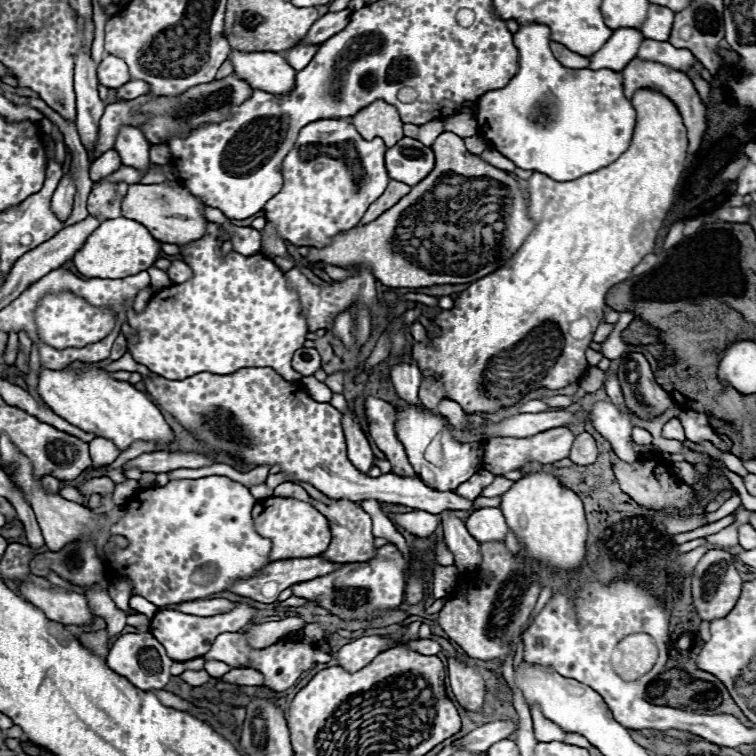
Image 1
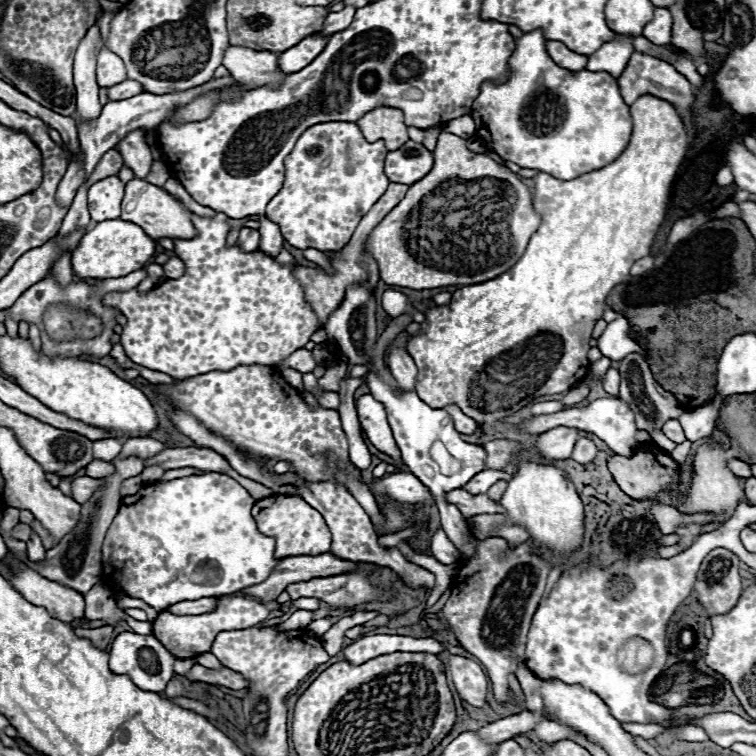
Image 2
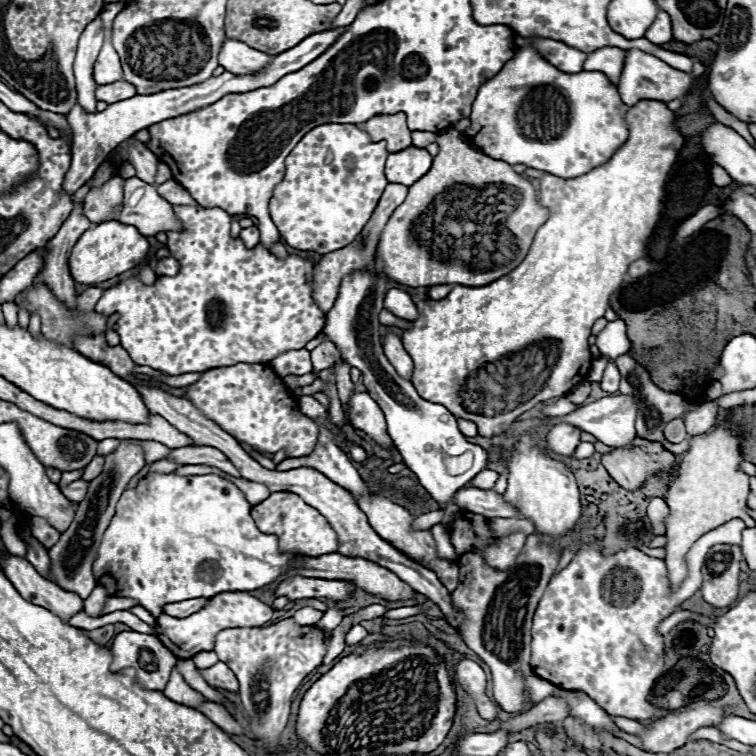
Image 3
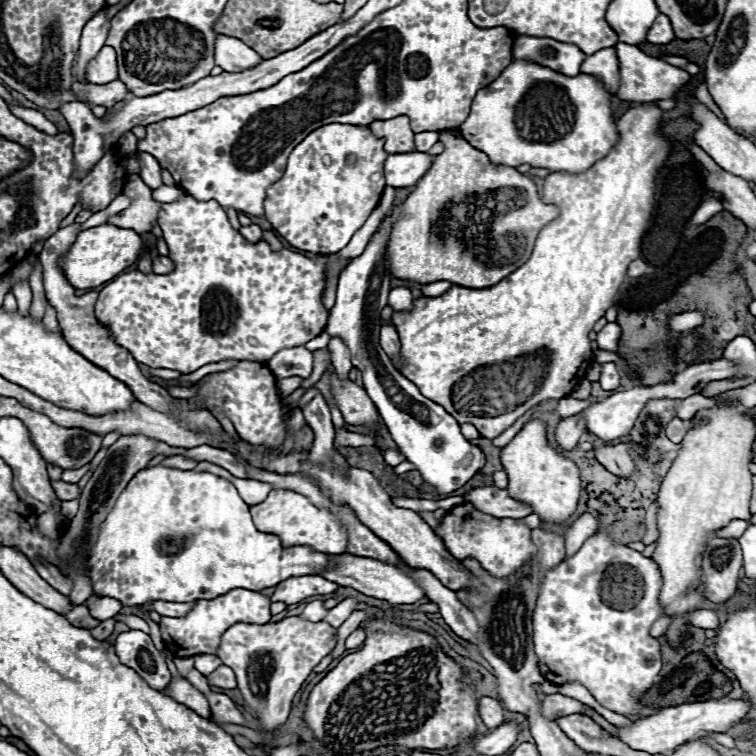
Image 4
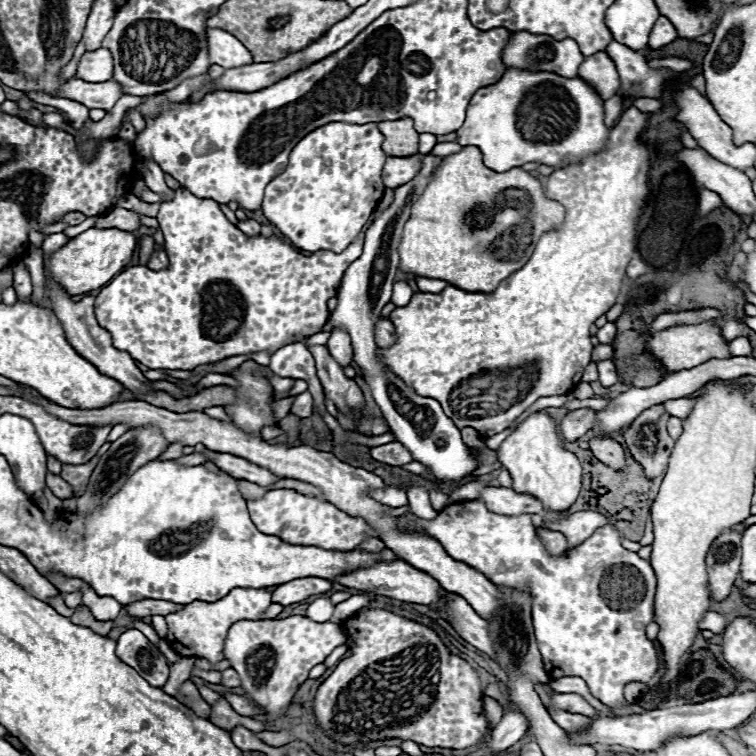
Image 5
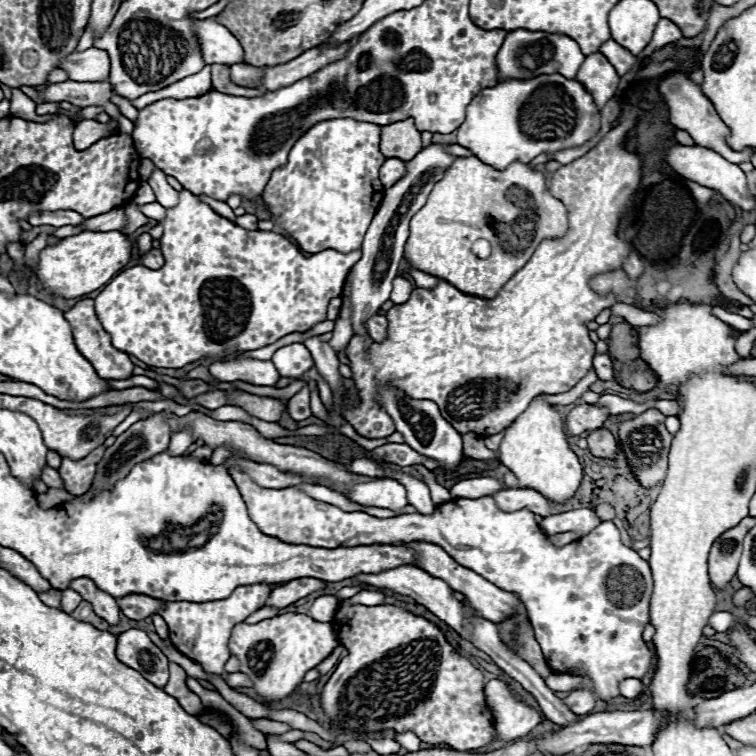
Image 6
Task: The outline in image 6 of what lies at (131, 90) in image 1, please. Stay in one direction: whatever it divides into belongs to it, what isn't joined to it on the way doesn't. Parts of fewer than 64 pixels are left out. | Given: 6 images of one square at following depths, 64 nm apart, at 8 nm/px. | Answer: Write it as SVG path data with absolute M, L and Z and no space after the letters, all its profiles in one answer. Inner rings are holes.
M66 80L58 84L50 84L40 94L48 102L72 102L74 106L86 108L86 106L104 106L106 114L112 116L119 123L119 132L131 135L134 123L118 112L118 106L112 102L112 84L108 82L96 82L96 84L76 84L76 80Z

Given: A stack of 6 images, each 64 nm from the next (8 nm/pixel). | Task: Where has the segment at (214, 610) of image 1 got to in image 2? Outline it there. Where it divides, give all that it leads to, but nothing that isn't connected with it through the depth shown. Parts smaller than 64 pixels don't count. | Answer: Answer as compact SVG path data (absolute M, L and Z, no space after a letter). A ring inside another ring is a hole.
M200 598L200 600L184 600L180 604L172 604L168 612L174 614L204 614L204 612L214 612L216 610L216 598Z

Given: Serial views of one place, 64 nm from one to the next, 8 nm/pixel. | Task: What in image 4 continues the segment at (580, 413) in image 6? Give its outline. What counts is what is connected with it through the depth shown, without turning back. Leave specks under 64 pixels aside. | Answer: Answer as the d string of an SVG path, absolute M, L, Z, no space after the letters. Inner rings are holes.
M570 416L560 420L560 424L554 430L554 442L560 450L574 450L578 446L580 436L586 432L584 420L580 416Z

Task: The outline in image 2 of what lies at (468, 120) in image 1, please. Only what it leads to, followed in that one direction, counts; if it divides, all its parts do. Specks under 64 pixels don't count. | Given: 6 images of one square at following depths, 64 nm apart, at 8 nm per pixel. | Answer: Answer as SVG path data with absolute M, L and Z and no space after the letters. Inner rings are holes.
M466 114L466 116L460 116L460 118L456 118L456 120L450 120L450 122L444 126L444 130L446 130L446 132L452 132L452 134L456 134L456 136L460 136L460 138L470 138L470 136L474 136L476 126L474 126L474 120Z

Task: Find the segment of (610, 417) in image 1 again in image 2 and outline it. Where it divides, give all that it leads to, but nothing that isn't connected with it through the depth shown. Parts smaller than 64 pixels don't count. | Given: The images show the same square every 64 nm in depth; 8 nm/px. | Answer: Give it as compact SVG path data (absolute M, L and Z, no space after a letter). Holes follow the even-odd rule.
M608 396L608 398L598 398L592 404L584 406L584 408L566 408L564 412L556 412L556 414L540 414L540 416L532 416L528 420L522 420L516 424L520 434L542 434L546 430L552 430L556 426L566 426L566 428L578 428L578 430L586 430L596 434L598 438L602 438L618 456L632 456L632 452L636 452L636 424L634 424L634 412L628 408L628 404L620 398Z

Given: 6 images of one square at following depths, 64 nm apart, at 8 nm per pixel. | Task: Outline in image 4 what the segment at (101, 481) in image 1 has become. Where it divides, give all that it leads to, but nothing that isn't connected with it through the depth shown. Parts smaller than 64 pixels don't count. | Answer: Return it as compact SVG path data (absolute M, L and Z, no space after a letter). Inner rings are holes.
M54 480L52 486L54 486L60 500L76 500L82 492L78 484L68 484L68 482L62 482L62 480Z

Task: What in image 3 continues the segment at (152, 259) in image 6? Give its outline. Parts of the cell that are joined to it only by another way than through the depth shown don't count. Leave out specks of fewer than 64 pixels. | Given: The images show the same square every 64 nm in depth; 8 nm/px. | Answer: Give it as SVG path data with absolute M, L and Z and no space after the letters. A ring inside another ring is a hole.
M172 256L160 260L160 262L158 262L158 268L156 268L156 272L158 272L160 276L176 276L178 270L180 270L180 264L178 264L178 260L172 258Z

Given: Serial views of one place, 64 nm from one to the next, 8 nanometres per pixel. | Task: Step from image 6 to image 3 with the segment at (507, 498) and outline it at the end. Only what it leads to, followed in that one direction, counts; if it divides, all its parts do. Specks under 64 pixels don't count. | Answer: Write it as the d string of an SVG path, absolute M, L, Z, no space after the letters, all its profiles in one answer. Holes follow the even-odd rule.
M460 488L454 494L456 504L466 512L476 512L486 518L514 518L518 512L502 500L492 490L478 490L478 488Z

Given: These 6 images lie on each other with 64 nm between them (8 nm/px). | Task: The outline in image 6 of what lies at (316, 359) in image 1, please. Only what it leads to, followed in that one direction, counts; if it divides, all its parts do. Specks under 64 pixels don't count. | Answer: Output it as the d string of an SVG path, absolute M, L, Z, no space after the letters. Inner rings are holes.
M300 342L278 348L272 356L272 364L284 378L302 378L310 368L314 368L314 360L308 348Z

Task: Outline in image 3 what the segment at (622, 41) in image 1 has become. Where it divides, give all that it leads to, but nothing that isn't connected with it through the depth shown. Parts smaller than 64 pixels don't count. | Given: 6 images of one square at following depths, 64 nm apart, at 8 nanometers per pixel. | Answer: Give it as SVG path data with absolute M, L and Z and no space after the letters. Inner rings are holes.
M604 46L596 52L588 54L584 62L584 70L588 72L604 72L612 84L620 78L620 68L624 68L624 50L616 46Z

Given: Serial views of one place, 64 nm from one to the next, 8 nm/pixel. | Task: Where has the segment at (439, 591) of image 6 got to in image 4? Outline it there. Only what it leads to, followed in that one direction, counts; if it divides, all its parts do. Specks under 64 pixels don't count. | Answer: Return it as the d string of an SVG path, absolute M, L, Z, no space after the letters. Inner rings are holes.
M336 554L336 556L332 556L332 568L328 568L324 572L318 572L318 574L324 576L326 580L332 580L332 582L340 584L340 586L352 586L354 590L358 590L366 596L386 600L390 606L414 604L416 600L424 598L424 590L410 576L406 576L406 572L402 568L396 568L392 564L382 564L378 560L364 558L364 556Z

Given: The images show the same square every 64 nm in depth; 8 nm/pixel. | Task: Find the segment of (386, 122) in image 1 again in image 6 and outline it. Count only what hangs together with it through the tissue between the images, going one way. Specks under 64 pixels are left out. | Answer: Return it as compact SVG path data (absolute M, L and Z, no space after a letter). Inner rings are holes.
M400 120L394 124L382 126L382 142L380 150L386 158L412 160L422 150L420 132L414 126L414 120Z

